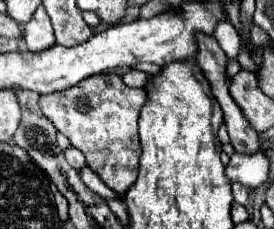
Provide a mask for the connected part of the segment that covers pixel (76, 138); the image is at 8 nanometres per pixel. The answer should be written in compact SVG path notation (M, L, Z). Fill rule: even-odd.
M114 72L90 76L66 92L40 96L40 108L56 126L56 130L62 132L70 144L84 154L86 164L102 178L110 190L120 196L124 196L136 180L136 164L140 158L136 120L144 104L146 90L126 86Z

